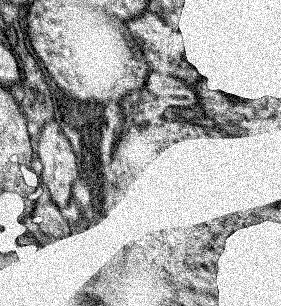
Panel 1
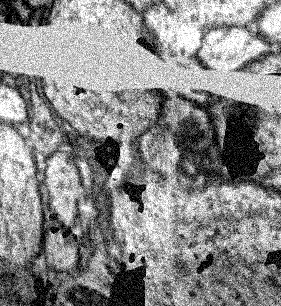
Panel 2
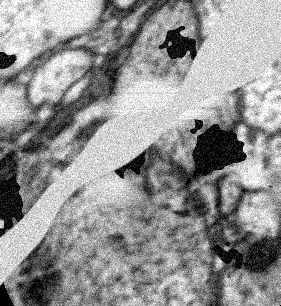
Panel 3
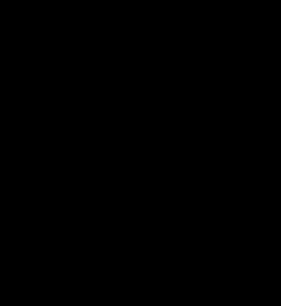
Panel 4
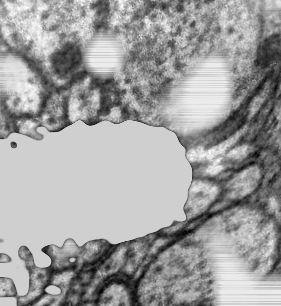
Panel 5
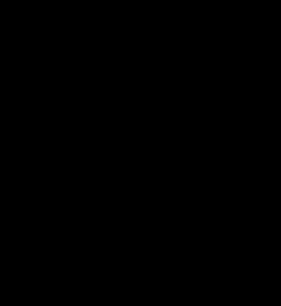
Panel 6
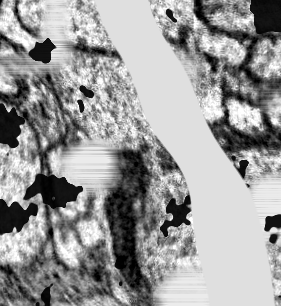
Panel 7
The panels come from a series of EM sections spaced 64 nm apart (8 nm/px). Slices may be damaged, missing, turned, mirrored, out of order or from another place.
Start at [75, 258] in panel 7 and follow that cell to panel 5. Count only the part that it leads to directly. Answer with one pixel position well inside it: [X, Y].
[245, 180]

